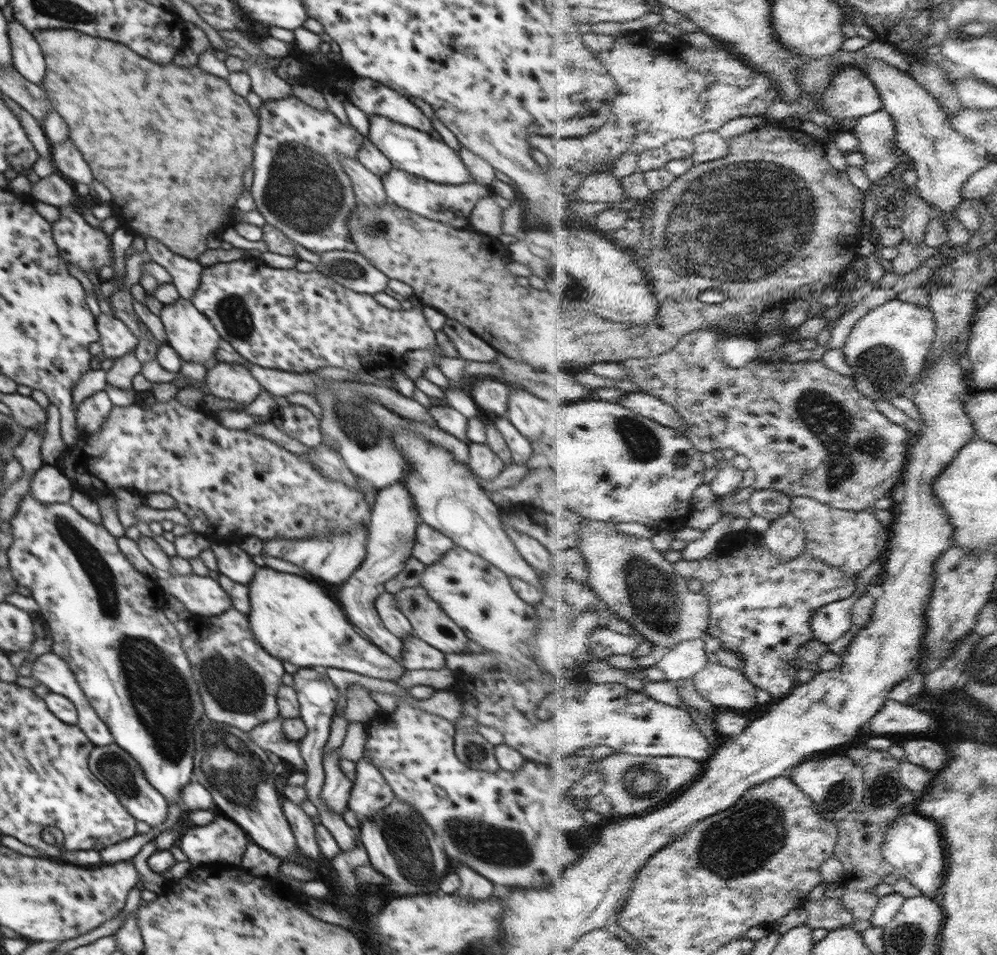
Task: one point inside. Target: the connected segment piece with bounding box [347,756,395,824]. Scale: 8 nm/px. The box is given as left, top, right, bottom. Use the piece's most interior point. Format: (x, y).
(370, 794)

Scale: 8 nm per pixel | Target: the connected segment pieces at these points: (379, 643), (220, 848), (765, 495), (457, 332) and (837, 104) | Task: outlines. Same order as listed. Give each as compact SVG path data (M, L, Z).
M402 480L378 490L376 503L371 510L370 524L368 524L366 558L340 590L340 602L350 623L367 634L374 646L399 662L402 658L403 640L394 636L383 625L375 602L380 594L385 593L385 584L400 574L406 561L412 557L415 532L420 522L422 522L421 516L413 506L412 497L409 496Z
M218 813L212 824L193 826L178 840L180 851L193 869L200 870L218 863L240 867L249 838L238 824L224 820Z
M776 489L756 490L749 498L756 515L765 516L774 522L792 510L793 498Z
M447 317L442 331L454 343L461 359L482 364L495 360L497 350L478 338L460 322Z
M844 65L839 71L822 96L824 110L839 124L848 118L860 120L885 108L880 90L864 68Z

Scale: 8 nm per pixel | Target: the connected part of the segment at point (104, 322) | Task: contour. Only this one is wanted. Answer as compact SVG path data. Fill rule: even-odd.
M101 312L96 318L103 353L101 358L118 359L132 353L139 343L138 338L114 314Z

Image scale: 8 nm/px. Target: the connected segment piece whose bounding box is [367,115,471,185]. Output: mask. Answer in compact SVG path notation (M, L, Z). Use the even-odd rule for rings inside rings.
M378 115L369 116L369 133L367 138L372 141L380 152L390 160L394 168L405 170L426 180L441 185L461 185L471 183L471 176L463 163L458 150L448 146L435 133L426 133L421 130L404 126L389 118Z

